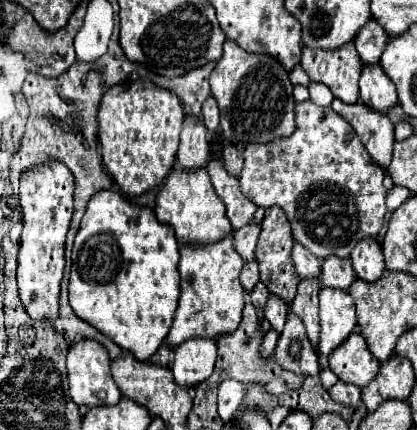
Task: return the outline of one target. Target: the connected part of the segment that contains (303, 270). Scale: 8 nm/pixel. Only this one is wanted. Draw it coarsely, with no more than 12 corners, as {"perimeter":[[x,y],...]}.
{"perimeter":[[300,243],[292,247],[294,269],[300,277],[318,277],[320,261]]}

